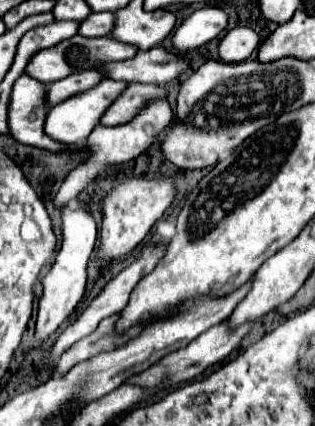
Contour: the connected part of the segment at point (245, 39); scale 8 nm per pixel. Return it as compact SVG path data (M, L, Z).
M233 28L229 30L221 44L219 44L219 56L223 62L243 62L247 60L261 44L261 38L251 28Z

